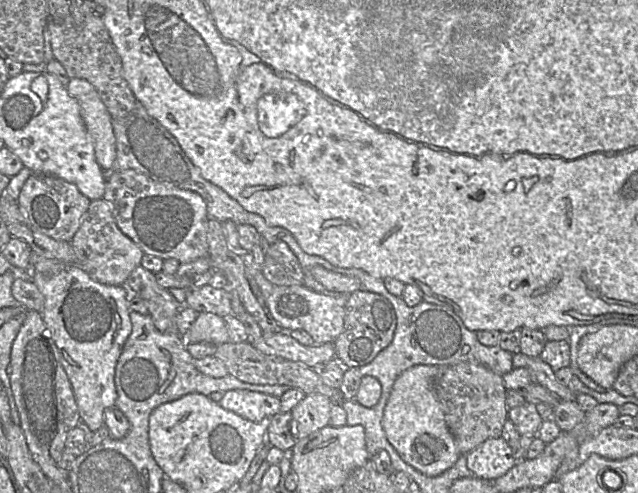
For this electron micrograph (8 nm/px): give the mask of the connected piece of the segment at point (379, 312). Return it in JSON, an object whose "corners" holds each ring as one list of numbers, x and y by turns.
{"corners":[[355,291,345,297,343,331,334,341,336,358,344,368,360,368,369,364,394,337,397,318,394,307,384,296,369,291]]}

